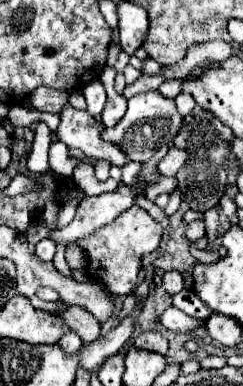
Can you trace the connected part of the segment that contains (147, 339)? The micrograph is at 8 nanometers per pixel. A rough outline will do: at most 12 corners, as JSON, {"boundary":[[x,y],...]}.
{"boundary":[[158,331],[142,333],[134,345],[160,355],[168,353],[168,341]]}

